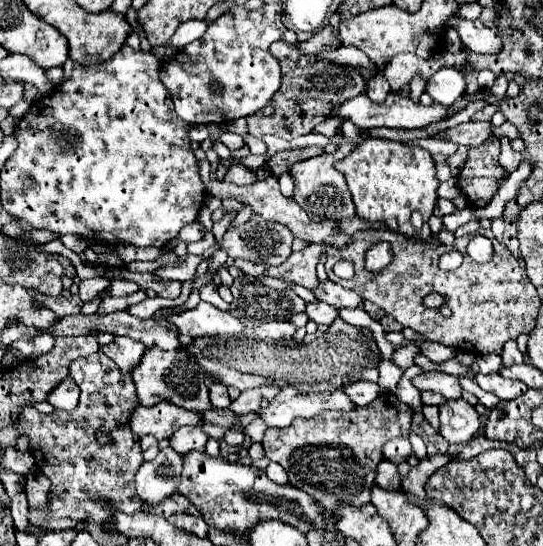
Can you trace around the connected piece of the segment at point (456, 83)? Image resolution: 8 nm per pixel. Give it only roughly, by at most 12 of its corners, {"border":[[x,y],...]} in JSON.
{"border":[[440,67],[426,81],[426,93],[452,105],[466,91],[454,67]]}

